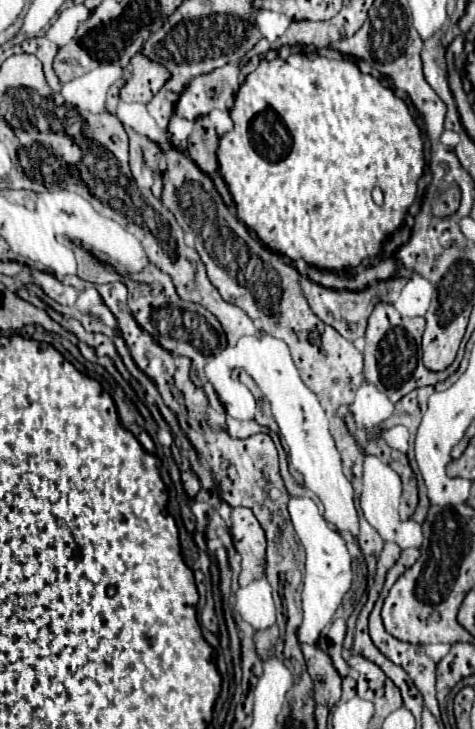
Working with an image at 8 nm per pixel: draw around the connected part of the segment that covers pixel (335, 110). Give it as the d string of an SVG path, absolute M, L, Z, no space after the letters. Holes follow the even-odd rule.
M290 54L286 58L274 58L272 62L262 60L260 66L248 74L240 90L236 92L234 108L230 110L230 116L234 120L234 130L224 134L220 138L218 146L218 164L220 164L220 174L226 180L230 194L236 202L238 218L252 230L256 236L274 252L284 254L286 258L294 260L304 260L306 264L324 270L324 272L338 272L338 270L348 270L360 266L368 258L376 258L382 250L382 244L388 240L390 234L394 234L402 224L408 208L414 204L416 194L418 194L418 180L424 174L424 144L418 134L418 126L414 118L410 116L404 100L396 98L394 92L386 86L380 84L370 74L362 74L360 68L350 62L350 60L330 60L324 56L316 56L310 60L306 54ZM380 188L384 192L384 204L378 206L372 200L372 190Z

